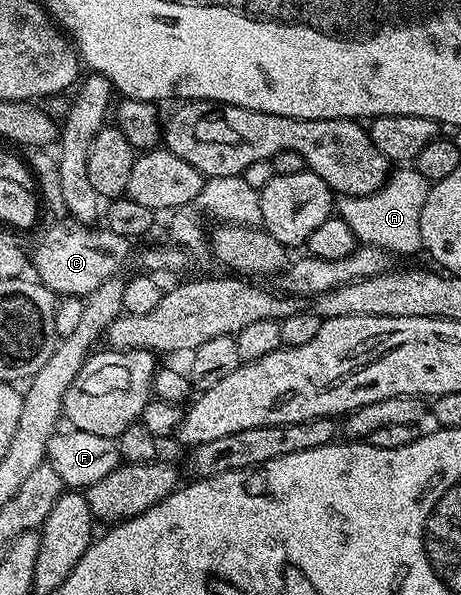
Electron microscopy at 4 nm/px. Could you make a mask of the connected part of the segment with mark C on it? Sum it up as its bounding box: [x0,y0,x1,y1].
[30,217,133,297]

